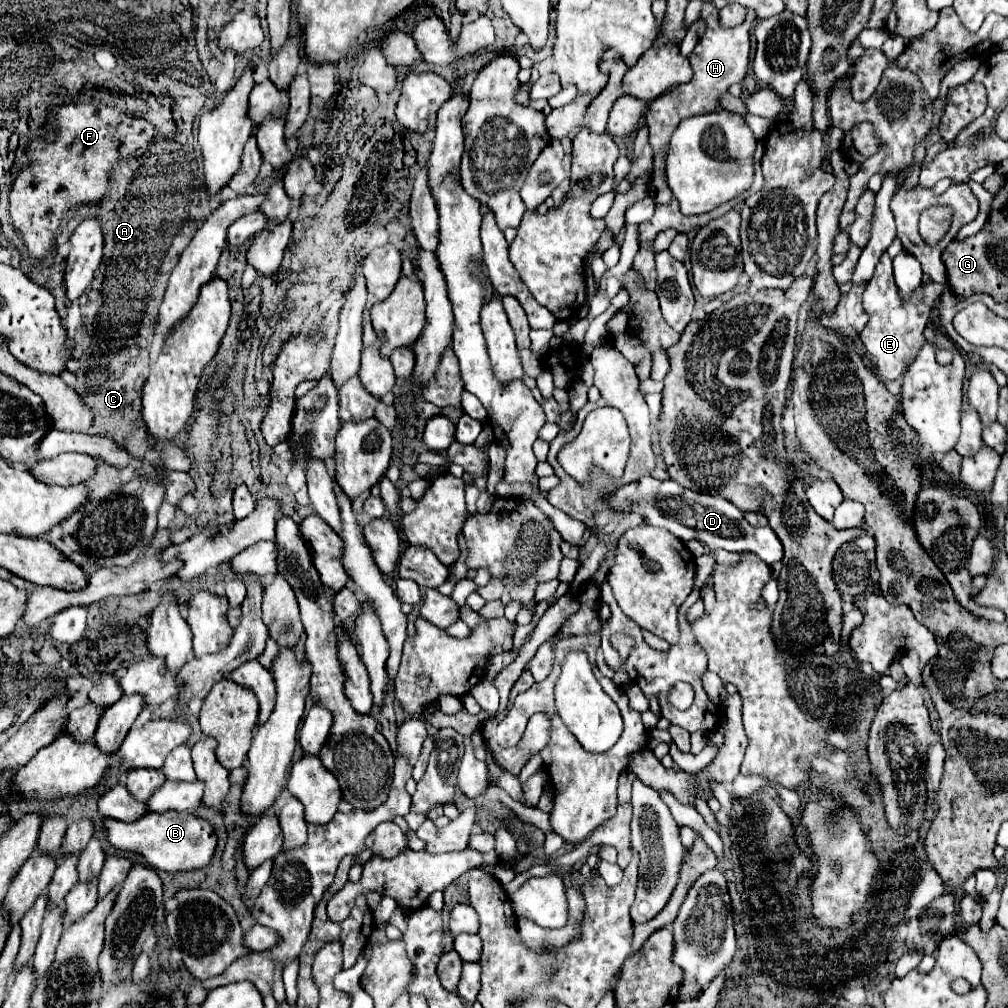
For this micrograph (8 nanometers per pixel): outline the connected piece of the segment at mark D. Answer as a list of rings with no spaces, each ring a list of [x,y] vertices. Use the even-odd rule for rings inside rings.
[[[644,475],[638,481],[612,491],[608,495],[606,503],[612,511],[638,513],[646,525],[664,527],[682,541],[698,539],[712,553],[718,549],[738,551],[738,553],[750,551],[768,565],[780,561],[782,553],[784,553],[780,539],[776,537],[776,533],[770,527],[752,527],[742,519],[742,511],[738,507],[734,507],[730,501],[724,501],[722,497],[716,497],[716,495],[694,493],[694,491],[678,485],[672,479],[660,481],[650,475]]]

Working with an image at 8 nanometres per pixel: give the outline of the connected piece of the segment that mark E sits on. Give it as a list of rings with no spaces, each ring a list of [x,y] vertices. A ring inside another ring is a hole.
[[[888,253],[880,257],[874,277],[864,289],[864,309],[868,311],[870,321],[862,329],[860,339],[882,379],[886,381],[898,379],[908,369],[908,365],[916,359],[918,351],[926,343],[924,327],[928,323],[930,309],[934,301],[942,295],[942,289],[944,287],[938,283],[928,283],[926,287],[920,287],[916,291],[916,297],[912,297],[912,301],[900,301],[900,297],[896,295],[896,283],[892,281],[892,259],[888,257]]]

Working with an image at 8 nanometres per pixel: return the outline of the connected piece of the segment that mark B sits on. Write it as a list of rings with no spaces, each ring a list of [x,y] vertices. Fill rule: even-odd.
[[[146,813],[132,823],[102,819],[104,835],[108,843],[120,851],[132,851],[162,871],[190,871],[206,867],[216,849],[216,835],[208,821],[194,817],[192,813]]]

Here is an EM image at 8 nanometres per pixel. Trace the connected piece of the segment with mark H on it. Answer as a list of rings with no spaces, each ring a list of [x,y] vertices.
[[[704,3],[702,17],[706,19],[708,27],[704,31],[704,35],[700,37],[700,41],[696,43],[694,51],[690,53],[690,63],[692,63],[692,69],[694,69],[692,81],[672,87],[668,93],[654,99],[648,107],[646,125],[650,129],[650,139],[648,141],[650,141],[650,147],[652,147],[654,155],[658,155],[660,151],[666,149],[666,145],[670,141],[670,135],[674,133],[674,129],[682,121],[682,117],[686,119],[686,117],[716,111],[720,95],[726,93],[732,83],[740,83],[746,77],[748,53],[750,53],[750,29],[758,19],[756,13],[750,9],[746,21],[742,25],[734,27],[734,29],[724,29],[720,25],[718,9],[712,3]]]

